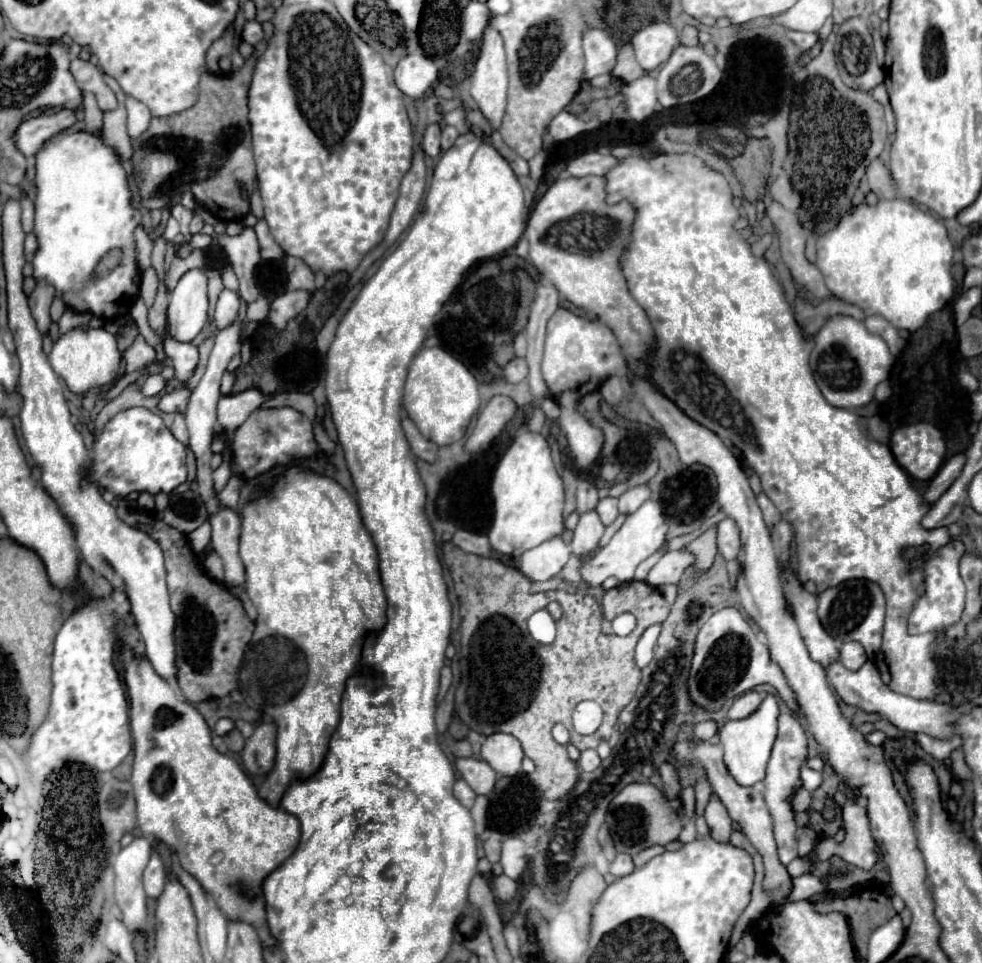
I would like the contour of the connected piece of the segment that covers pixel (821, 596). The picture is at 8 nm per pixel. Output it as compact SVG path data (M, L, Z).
M847 580L823 592L817 592L815 584L811 584L809 592L817 596L819 602L817 612L823 628L839 642L859 642L865 648L867 656L875 658L883 642L883 622L885 622L885 596L881 588L875 582Z

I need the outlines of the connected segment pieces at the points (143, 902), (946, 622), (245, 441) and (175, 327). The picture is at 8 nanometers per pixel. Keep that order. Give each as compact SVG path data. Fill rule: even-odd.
M135 838L129 846L121 848L113 862L115 870L115 900L123 912L123 922L131 934L145 928L147 918L147 896L143 892L143 870L149 862L151 842Z
M953 540L945 548L941 548L931 560L923 564L925 570L925 594L915 602L915 608L909 616L909 632L921 634L929 630L945 630L947 626L955 624L961 618L965 606L965 584L959 576L959 558L963 556L965 548L959 540Z
M257 408L243 426L235 432L233 442L233 474L255 478L257 474L273 468L275 464L287 464L293 456L297 458L309 458L315 456L317 442L313 438L311 420L293 410L293 408Z
M189 270L169 296L169 332L179 342L191 342L207 324L209 296L203 270Z

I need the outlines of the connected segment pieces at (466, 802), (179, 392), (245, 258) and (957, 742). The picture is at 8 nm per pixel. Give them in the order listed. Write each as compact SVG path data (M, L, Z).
M457 780L457 782L455 782L453 794L455 794L455 798L457 798L465 808L471 808L473 802L475 802L475 796L477 796L477 794L469 788L469 784L467 784L465 780Z
M181 386L173 392L163 394L163 398L159 400L159 410L161 412L185 412L189 406L189 396L191 396L191 388L189 386Z
M217 224L215 234L219 238L219 244L225 256L229 258L231 266L237 272L237 278L241 282L241 292L239 292L241 298L253 302L253 298L259 296L259 290L255 288L255 282L253 282L253 270L261 260L259 242L257 242L253 228L245 228L239 236L227 236L225 232L221 232Z
M920 733L916 735L915 739L926 753L941 762L949 758L952 751L962 745L962 740L959 737L947 741L939 741L926 734Z

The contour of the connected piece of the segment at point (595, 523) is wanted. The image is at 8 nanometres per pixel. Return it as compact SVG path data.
M595 510L581 514L579 524L575 528L575 534L573 534L573 542L571 542L573 554L581 560L591 556L599 548L599 540L603 536L603 530L605 530L605 526L601 524Z

